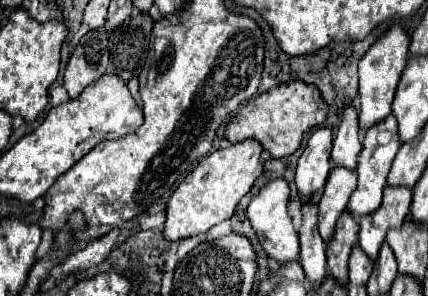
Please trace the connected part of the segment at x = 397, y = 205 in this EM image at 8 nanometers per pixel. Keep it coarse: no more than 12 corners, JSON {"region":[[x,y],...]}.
{"region":[[386,187],[382,205],[360,219],[358,245],[374,261],[390,229],[402,227],[412,191]]}

